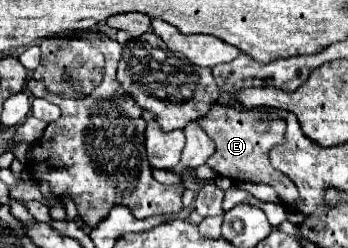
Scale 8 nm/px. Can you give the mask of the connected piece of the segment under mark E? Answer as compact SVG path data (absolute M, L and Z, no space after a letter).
M213 104L211 112L207 116L197 118L201 128L207 132L207 136L215 142L215 154L207 160L207 164L219 174L227 176L235 182L255 182L255 184L269 184L279 194L283 206L287 210L295 208L295 202L299 200L297 186L291 182L291 178L283 176L283 172L275 170L269 162L269 142L271 148L283 142L287 124L281 120L275 112L259 112L259 110L241 110L229 104Z

